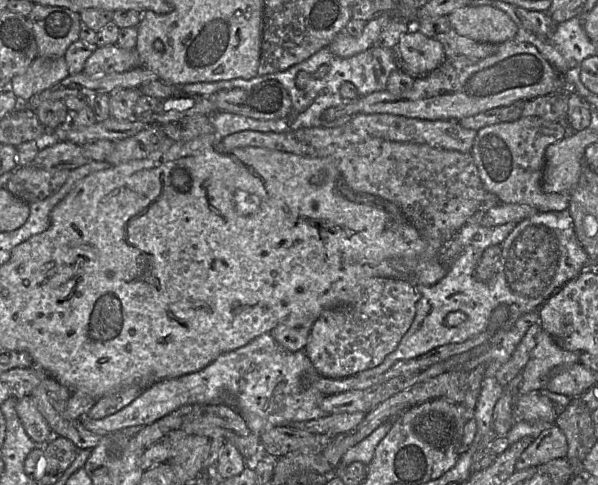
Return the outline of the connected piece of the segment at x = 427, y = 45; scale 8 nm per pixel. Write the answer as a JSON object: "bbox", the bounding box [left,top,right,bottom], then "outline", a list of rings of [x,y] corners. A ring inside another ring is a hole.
{"bbox":[396,29,446,77],"outline":[[[416,29],[401,36],[396,51],[403,63],[403,71],[418,77],[434,71],[446,58],[440,42]]]}

